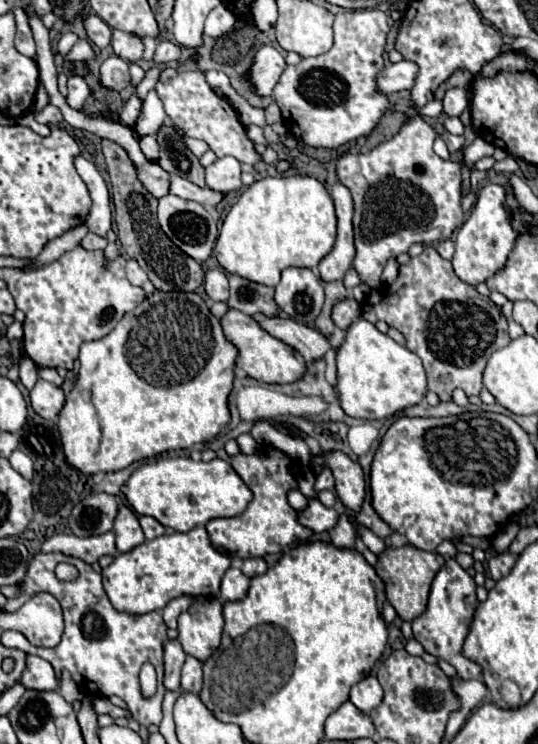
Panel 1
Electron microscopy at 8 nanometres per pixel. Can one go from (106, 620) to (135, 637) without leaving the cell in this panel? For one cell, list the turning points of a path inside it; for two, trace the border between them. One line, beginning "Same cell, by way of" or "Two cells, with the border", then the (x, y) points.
Same cell, by way of (125, 620)

